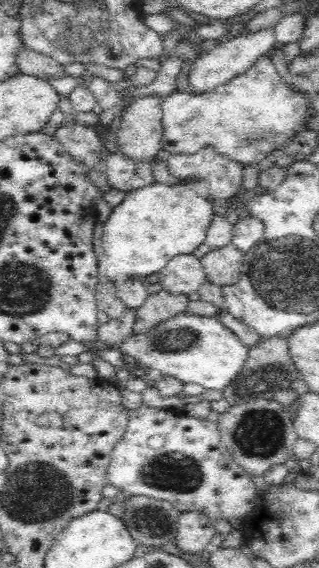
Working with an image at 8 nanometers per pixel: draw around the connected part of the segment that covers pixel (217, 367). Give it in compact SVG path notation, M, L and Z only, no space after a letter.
M184 312L156 325L146 333L132 333L120 345L120 351L128 354L142 366L158 369L161 374L172 375L184 383L198 383L204 389L223 391L228 387L248 359L249 347L215 317L186 315Z

